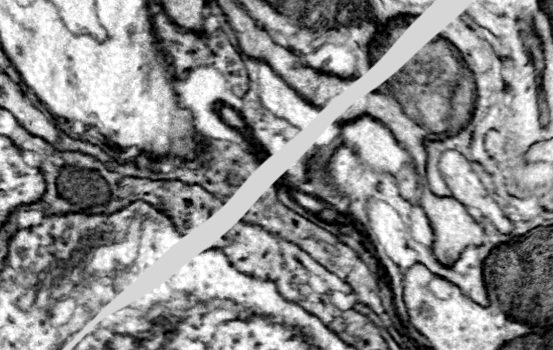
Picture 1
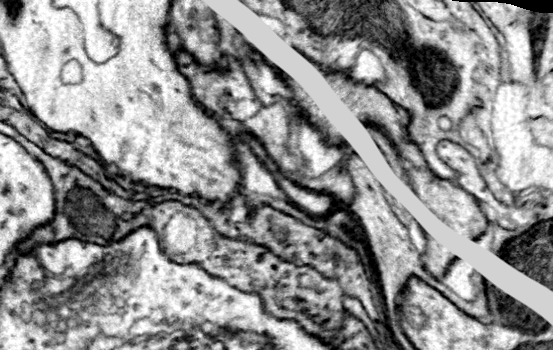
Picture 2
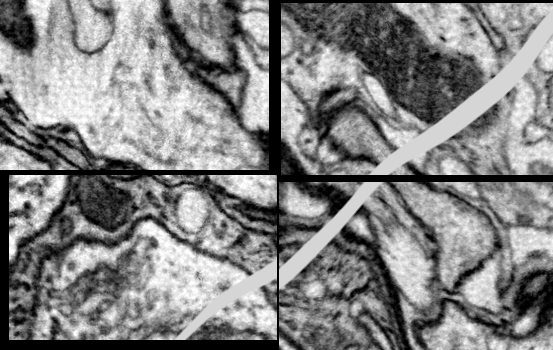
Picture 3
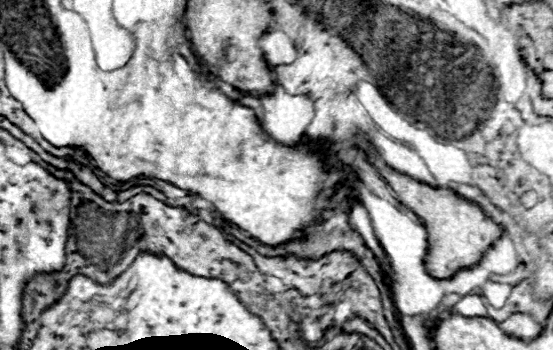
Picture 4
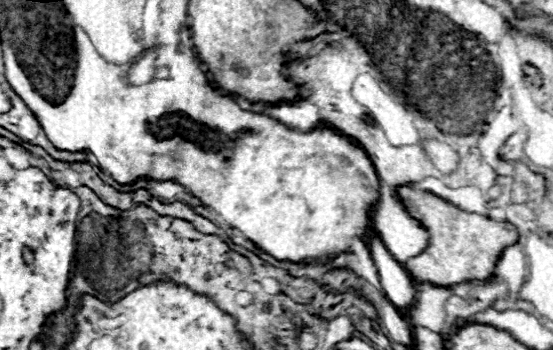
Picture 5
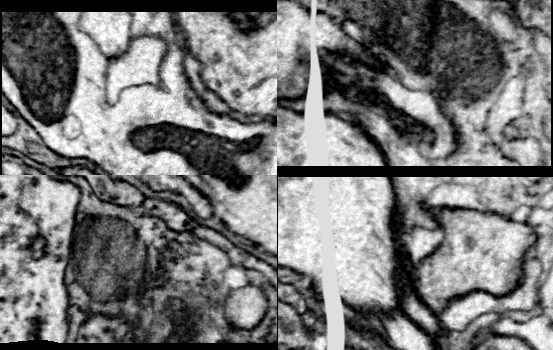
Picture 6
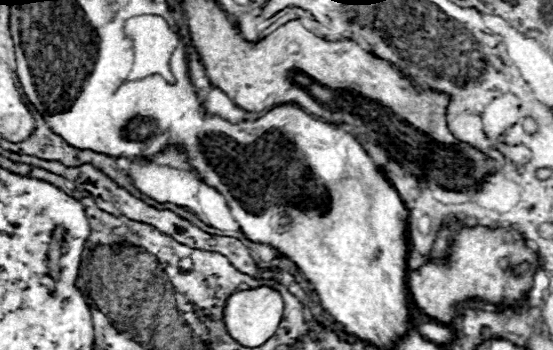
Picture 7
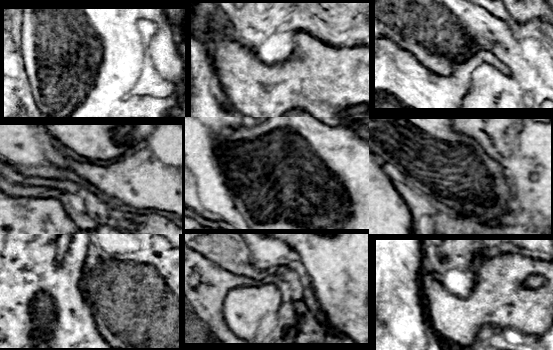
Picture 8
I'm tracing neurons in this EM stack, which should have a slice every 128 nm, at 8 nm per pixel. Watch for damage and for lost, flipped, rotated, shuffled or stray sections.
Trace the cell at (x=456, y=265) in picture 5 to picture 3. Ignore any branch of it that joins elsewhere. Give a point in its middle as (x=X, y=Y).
(x=465, y=238)

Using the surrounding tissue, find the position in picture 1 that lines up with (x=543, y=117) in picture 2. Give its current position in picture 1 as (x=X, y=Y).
(x=546, y=134)

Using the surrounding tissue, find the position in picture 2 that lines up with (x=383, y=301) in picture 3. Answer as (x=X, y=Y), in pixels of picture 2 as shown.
(x=371, y=293)

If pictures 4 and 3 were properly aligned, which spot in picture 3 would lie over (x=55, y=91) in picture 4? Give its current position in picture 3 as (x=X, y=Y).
(x=41, y=79)

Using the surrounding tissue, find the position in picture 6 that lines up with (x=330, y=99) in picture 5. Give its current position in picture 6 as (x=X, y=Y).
(x=334, y=89)

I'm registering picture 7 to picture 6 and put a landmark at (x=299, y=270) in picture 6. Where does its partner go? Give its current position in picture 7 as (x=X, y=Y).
(x=306, y=268)

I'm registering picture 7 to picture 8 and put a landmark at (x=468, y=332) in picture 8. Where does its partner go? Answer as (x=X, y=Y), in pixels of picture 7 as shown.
(x=461, y=326)

